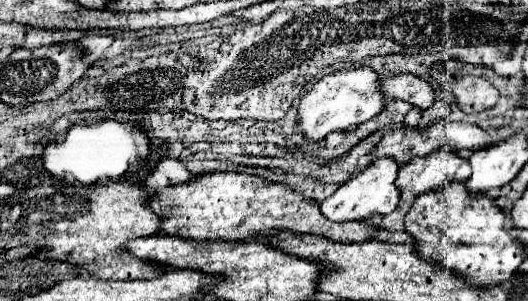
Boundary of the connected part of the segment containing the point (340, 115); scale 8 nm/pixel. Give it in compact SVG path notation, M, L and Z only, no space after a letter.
M347 67L319 79L299 103L299 129L311 141L321 141L335 129L353 129L363 121L373 119L385 109L387 95L381 91L381 81L371 67Z

